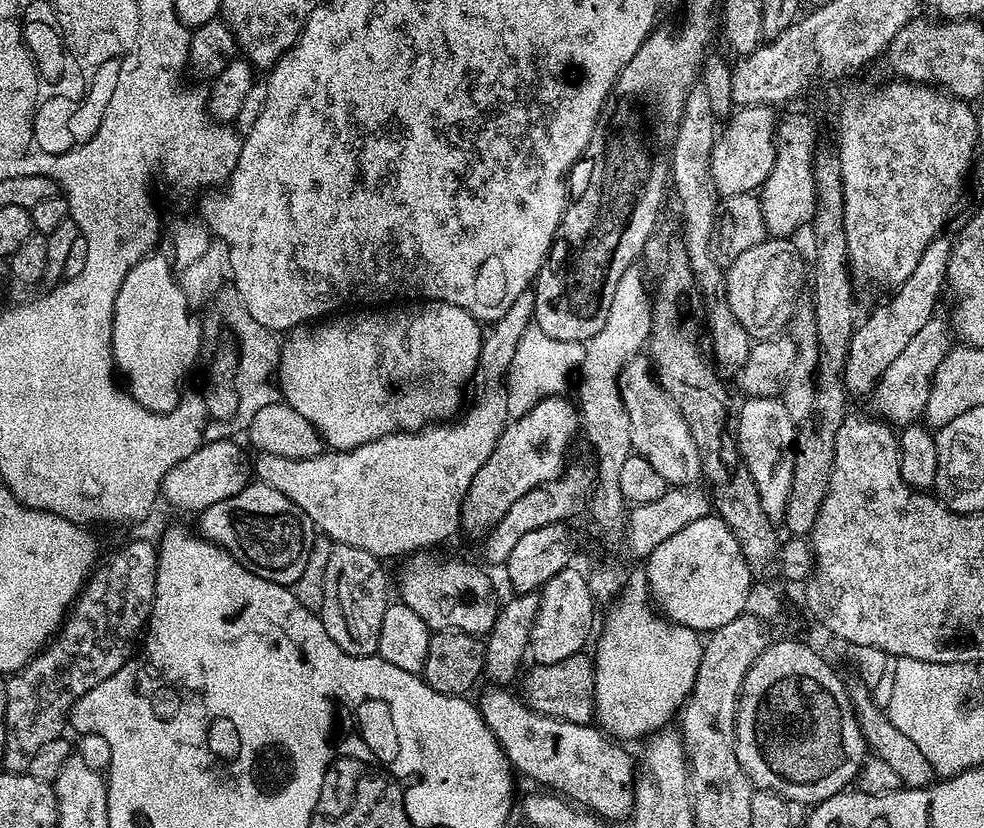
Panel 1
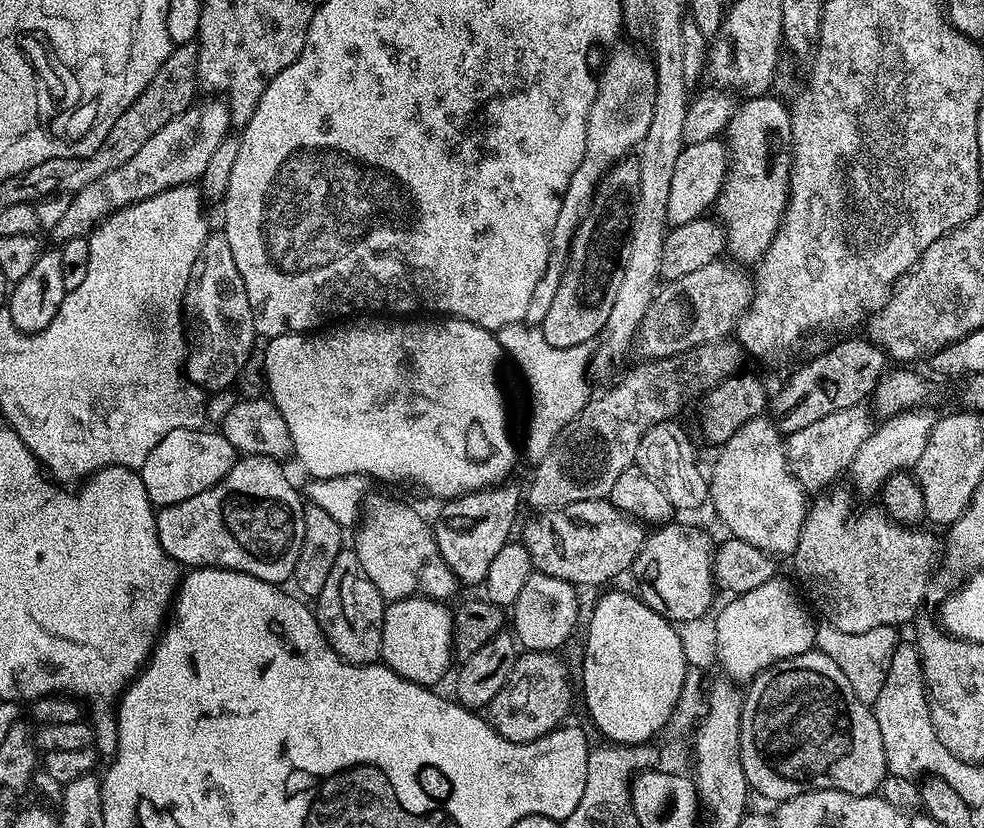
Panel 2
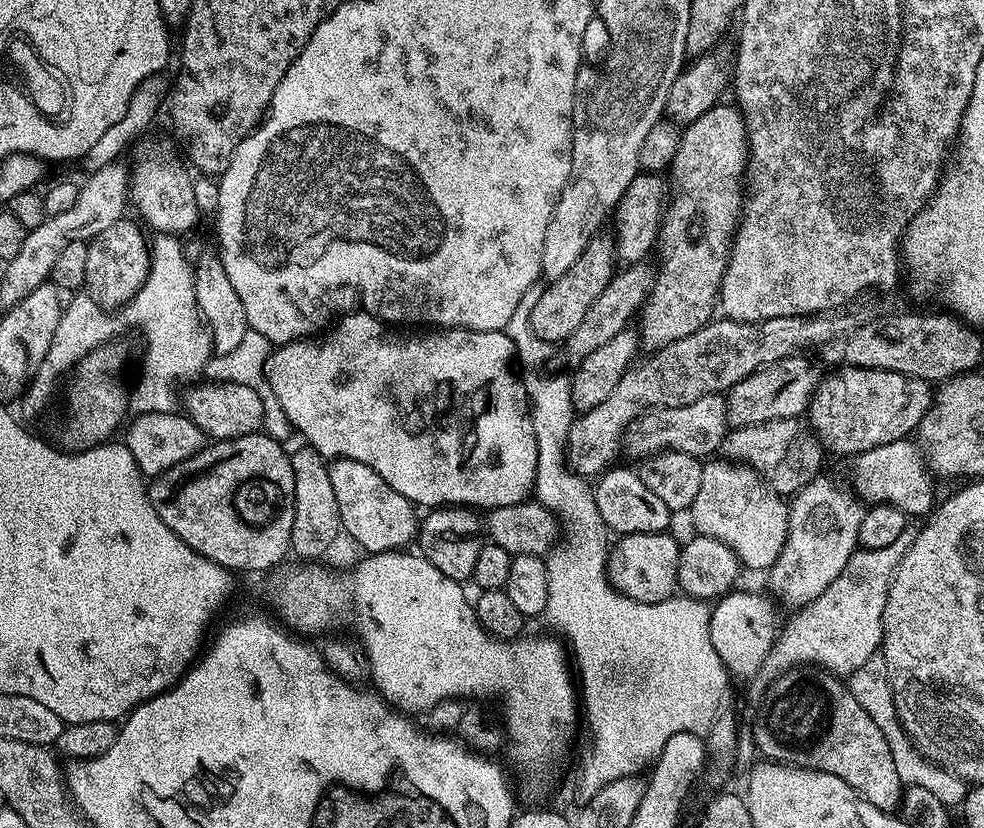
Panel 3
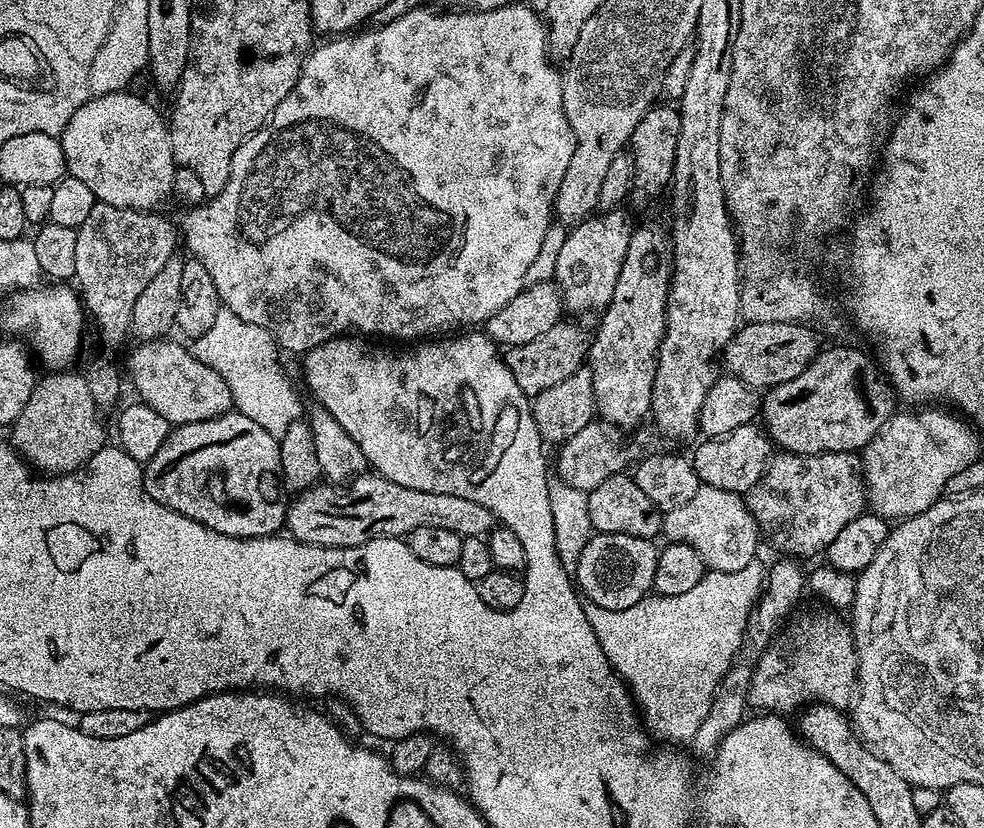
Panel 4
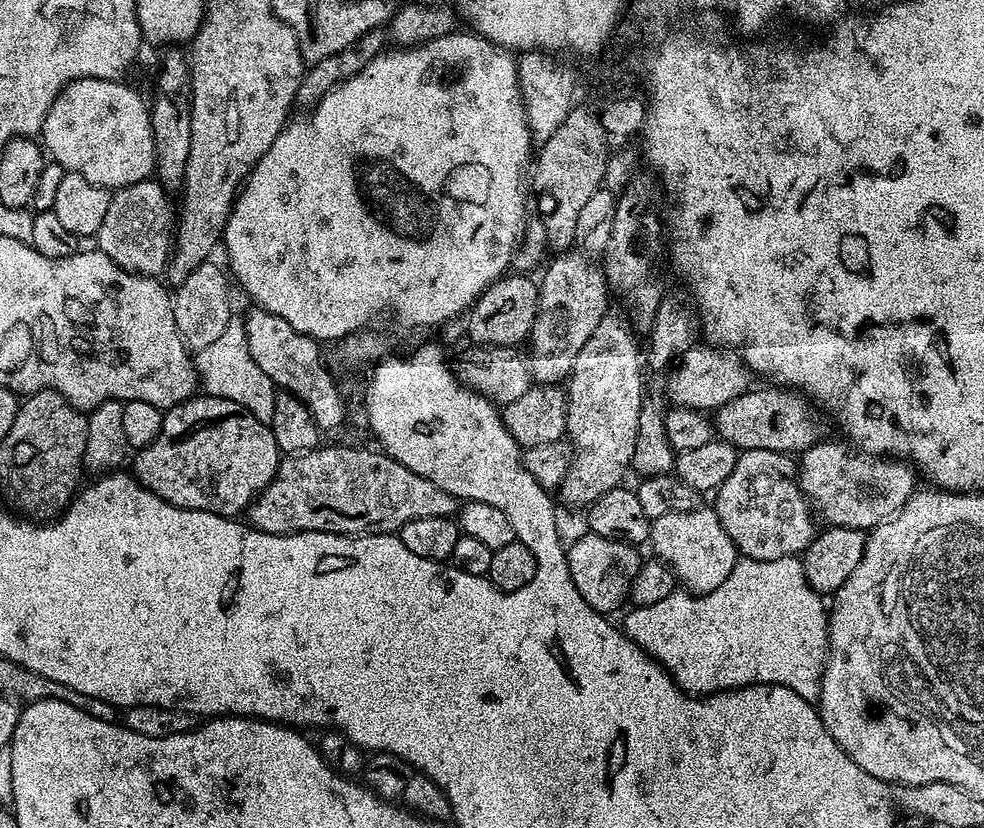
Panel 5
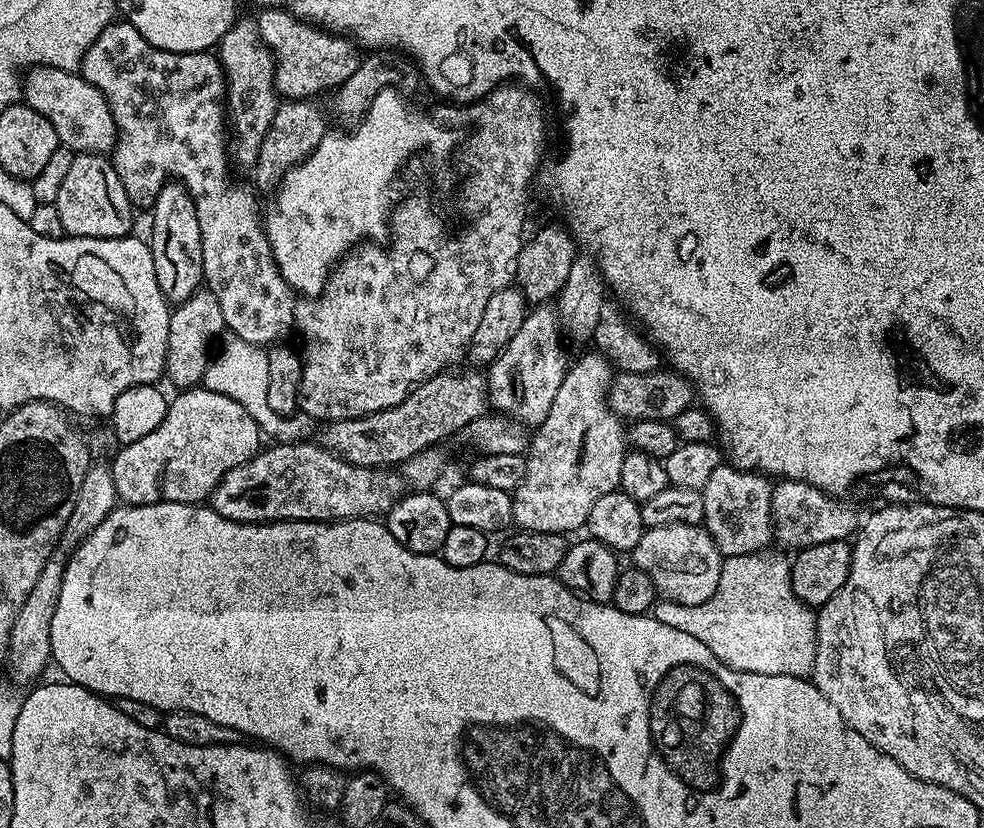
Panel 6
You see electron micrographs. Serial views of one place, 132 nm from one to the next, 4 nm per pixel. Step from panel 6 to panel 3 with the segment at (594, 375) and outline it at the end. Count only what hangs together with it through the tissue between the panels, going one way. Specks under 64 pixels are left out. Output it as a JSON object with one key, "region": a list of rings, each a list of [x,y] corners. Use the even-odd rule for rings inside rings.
{"region":[[[735,103],[714,105],[681,131],[680,145],[670,165],[670,199],[664,210],[658,237],[660,268],[658,264],[652,289],[638,313],[639,335],[645,345],[649,344],[649,349],[664,348],[709,323],[708,311],[717,303],[720,284],[728,267],[728,253],[732,250],[732,238],[744,207],[747,171],[748,127],[744,124],[744,113]]]}

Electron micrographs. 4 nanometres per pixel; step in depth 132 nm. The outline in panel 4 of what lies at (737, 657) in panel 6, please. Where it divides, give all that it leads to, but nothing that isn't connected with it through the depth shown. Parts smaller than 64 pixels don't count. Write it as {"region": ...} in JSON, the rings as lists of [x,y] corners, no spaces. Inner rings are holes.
{"region":[[[754,562],[733,572],[705,571],[702,582],[688,592],[669,596],[652,594],[626,610],[606,610],[597,604],[585,603],[584,613],[590,626],[594,626],[594,634],[606,658],[612,663],[617,676],[628,685],[628,691],[642,713],[643,723],[655,739],[657,736],[664,740],[660,742],[688,742],[698,726],[702,726],[702,718],[706,718],[717,688],[744,643],[748,615],[760,599],[765,575],[765,565]],[[820,612],[813,620],[804,620],[792,628],[792,652],[788,648],[769,647],[760,653],[760,661],[752,672],[752,684],[748,687],[748,703],[756,710],[768,714],[788,714],[791,708],[803,709],[813,704],[829,704],[832,708],[847,709],[853,703],[858,691],[856,671],[858,654],[852,637],[852,629],[847,623],[840,623],[828,612]]]}

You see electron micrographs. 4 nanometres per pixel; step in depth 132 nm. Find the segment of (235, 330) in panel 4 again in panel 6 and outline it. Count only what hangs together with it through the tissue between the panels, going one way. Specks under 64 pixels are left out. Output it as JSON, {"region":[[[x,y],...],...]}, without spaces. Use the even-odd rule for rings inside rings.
{"region":[[[231,334],[225,335],[208,363],[202,384],[214,394],[226,394],[226,398],[234,398],[234,402],[238,402],[238,406],[242,406],[242,410],[246,410],[246,414],[258,422],[261,433],[265,437],[273,436],[273,441],[281,444],[304,442],[311,437],[308,435],[312,431],[312,435],[317,431],[317,421],[312,417],[303,414],[283,416],[270,407],[270,401],[266,398],[266,390],[270,387],[268,353],[261,345],[251,344]]]}

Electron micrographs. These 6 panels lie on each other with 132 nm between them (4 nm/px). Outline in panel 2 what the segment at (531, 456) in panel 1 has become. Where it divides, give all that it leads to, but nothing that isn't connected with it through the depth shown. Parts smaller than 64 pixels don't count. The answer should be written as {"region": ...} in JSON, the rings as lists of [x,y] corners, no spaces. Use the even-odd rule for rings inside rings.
{"region":[[[501,482],[490,488],[478,488],[474,492],[468,492],[464,496],[454,496],[447,501],[448,504],[440,512],[440,517],[434,520],[434,531],[436,533],[436,541],[438,542],[438,550],[442,554],[442,558],[446,562],[446,566],[450,566],[450,570],[456,576],[457,581],[461,585],[476,584],[483,585],[486,578],[486,570],[490,570],[490,562],[494,562],[494,558],[498,554],[498,550],[502,550],[502,546],[509,543],[512,532],[512,523],[516,520],[516,511],[519,510],[520,504],[522,508],[522,488],[513,482]]]}

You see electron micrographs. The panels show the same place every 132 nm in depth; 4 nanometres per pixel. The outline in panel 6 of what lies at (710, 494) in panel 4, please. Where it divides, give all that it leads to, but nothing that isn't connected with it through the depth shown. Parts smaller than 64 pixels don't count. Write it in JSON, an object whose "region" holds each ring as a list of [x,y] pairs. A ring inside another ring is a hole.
{"region":[[[671,524],[645,528],[638,546],[630,553],[631,563],[650,576],[657,593],[682,606],[698,606],[718,590],[724,561],[714,538],[699,524]]]}

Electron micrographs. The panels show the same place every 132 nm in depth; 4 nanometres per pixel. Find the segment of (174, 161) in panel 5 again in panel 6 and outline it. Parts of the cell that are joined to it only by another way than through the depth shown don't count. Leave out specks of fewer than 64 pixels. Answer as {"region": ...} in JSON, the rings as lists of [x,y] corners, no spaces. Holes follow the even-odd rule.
{"region":[[[169,182],[162,186],[158,198],[152,204],[150,215],[150,247],[154,258],[154,274],[158,278],[158,290],[162,290],[169,305],[177,306],[186,302],[204,284],[202,230],[198,226],[196,207],[184,184]]]}

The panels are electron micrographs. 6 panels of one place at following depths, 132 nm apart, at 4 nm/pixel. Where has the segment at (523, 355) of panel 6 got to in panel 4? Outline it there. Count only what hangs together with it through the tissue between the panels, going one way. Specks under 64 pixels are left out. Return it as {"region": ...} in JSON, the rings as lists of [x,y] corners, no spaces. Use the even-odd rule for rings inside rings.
{"region":[[[604,210],[599,214],[593,214],[583,220],[580,221],[579,224],[575,225],[571,229],[572,232],[563,237],[561,242],[561,250],[558,253],[558,260],[556,266],[556,273],[554,277],[554,283],[557,288],[560,290],[560,296],[564,299],[564,312],[568,314],[576,314],[572,312],[596,312],[599,313],[601,310],[608,307],[608,303],[610,302],[610,298],[614,294],[614,286],[618,282],[618,274],[622,271],[622,258],[626,258],[626,250],[630,246],[630,238],[632,237],[632,229],[634,227],[633,221],[628,221],[628,216],[624,213],[624,210]]]}

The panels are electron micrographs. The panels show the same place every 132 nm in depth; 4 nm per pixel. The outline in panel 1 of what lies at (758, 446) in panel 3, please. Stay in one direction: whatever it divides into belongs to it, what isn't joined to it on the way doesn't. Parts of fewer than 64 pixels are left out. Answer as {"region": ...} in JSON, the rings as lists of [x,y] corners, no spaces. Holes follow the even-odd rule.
{"region":[[[940,314],[933,315],[932,319],[926,322],[926,326],[922,326],[922,330],[918,330],[918,334],[910,338],[910,343],[902,349],[902,354],[898,354],[898,358],[894,358],[890,366],[886,366],[874,389],[877,417],[893,426],[915,424],[923,417],[924,407],[930,398],[934,370],[938,370],[938,366],[950,351],[948,332],[950,336],[949,321],[945,317],[943,320]]]}

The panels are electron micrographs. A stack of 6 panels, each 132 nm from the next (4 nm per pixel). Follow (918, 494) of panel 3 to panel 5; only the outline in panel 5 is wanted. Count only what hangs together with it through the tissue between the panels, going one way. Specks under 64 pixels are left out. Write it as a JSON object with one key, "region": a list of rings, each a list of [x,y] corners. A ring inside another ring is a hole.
{"region":[[[740,452],[730,478],[716,489],[714,499],[718,522],[730,534],[737,553],[749,560],[800,556],[818,531],[814,509],[800,489],[797,461],[786,452]]]}

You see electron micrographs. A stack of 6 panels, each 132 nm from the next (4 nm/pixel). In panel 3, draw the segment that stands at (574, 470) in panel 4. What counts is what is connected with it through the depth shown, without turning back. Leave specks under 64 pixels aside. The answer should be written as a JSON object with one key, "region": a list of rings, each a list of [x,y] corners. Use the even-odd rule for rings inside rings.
{"region":[[[723,395],[703,396],[698,402],[690,402],[681,408],[650,408],[626,433],[626,448],[629,448],[639,458],[649,454],[659,453],[661,450],[673,452],[685,452],[687,456],[708,458],[713,455],[715,448],[719,449],[724,443],[724,437],[728,435],[730,425],[728,422],[728,402]]]}

